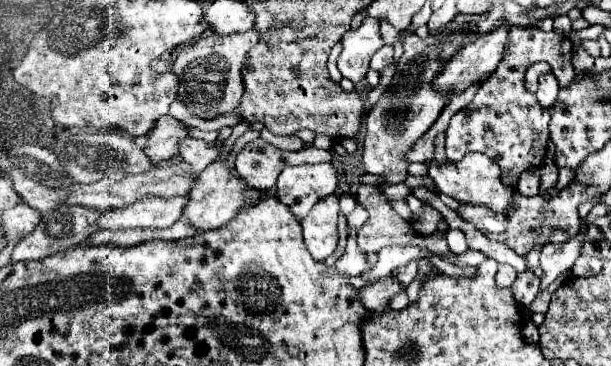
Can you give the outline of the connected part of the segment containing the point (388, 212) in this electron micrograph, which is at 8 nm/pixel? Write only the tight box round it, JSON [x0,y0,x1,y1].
[356,184,448,254]

